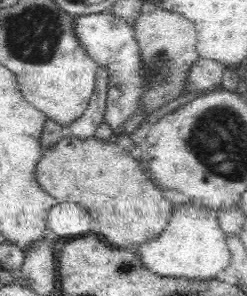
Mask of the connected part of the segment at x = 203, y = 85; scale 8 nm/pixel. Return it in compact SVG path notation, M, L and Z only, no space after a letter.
M198 56L198 60L192 62L192 66L188 70L188 76L184 80L184 88L182 88L180 96L187 93L200 96L200 94L214 91L216 88L222 89L222 78L225 69L226 66L218 60Z

